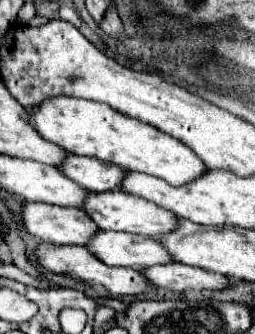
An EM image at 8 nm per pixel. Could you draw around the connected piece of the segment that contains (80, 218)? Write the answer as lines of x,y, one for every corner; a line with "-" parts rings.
39,203
23,205
23,223
35,239
51,245
87,245
99,231
83,209
59,209

